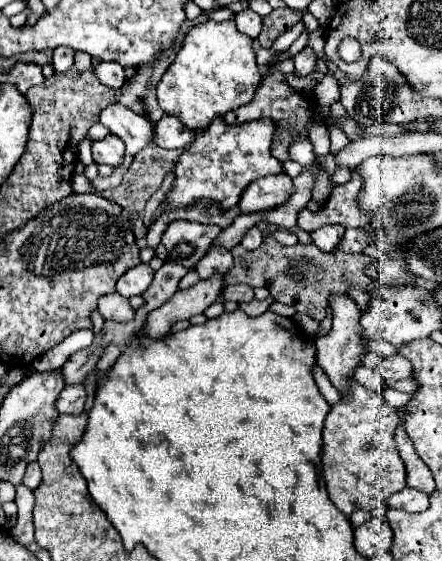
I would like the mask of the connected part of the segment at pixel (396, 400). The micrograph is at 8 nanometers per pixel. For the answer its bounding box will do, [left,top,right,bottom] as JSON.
[383,388,409,408]

